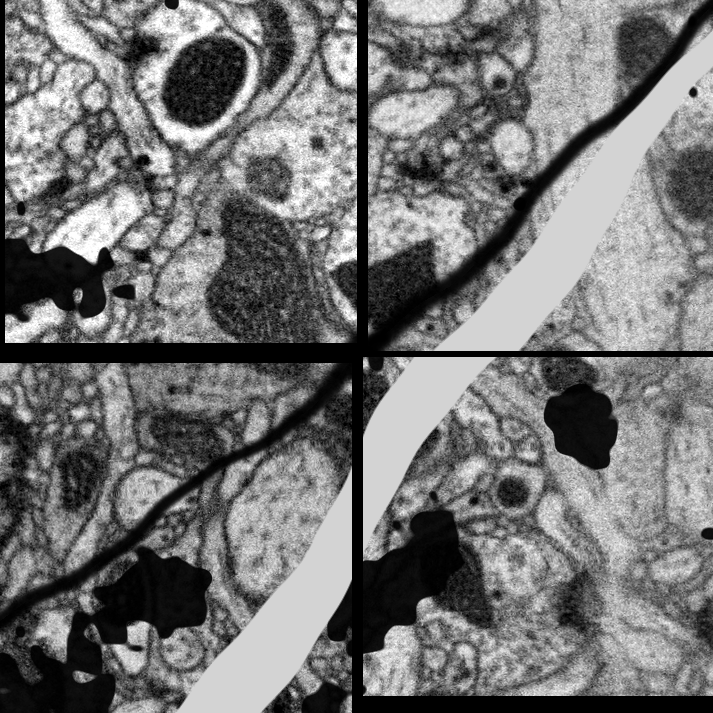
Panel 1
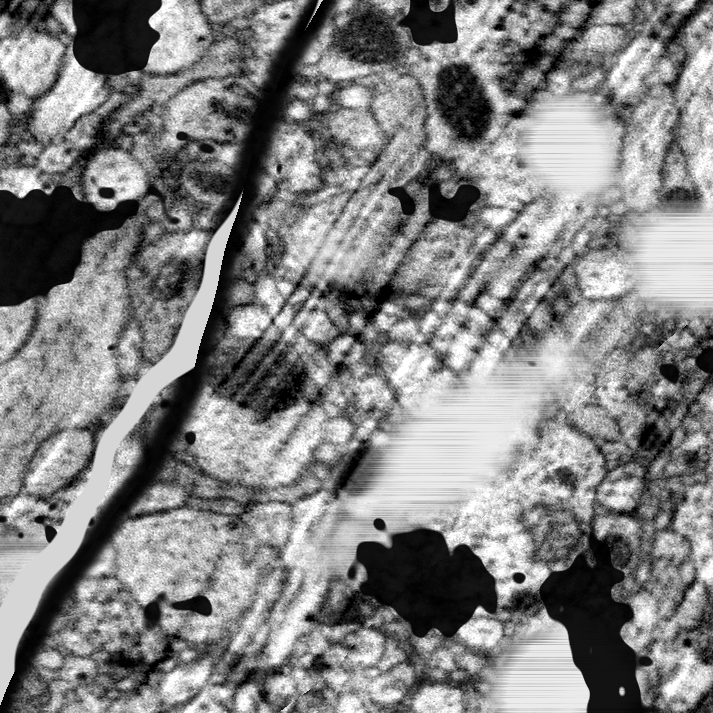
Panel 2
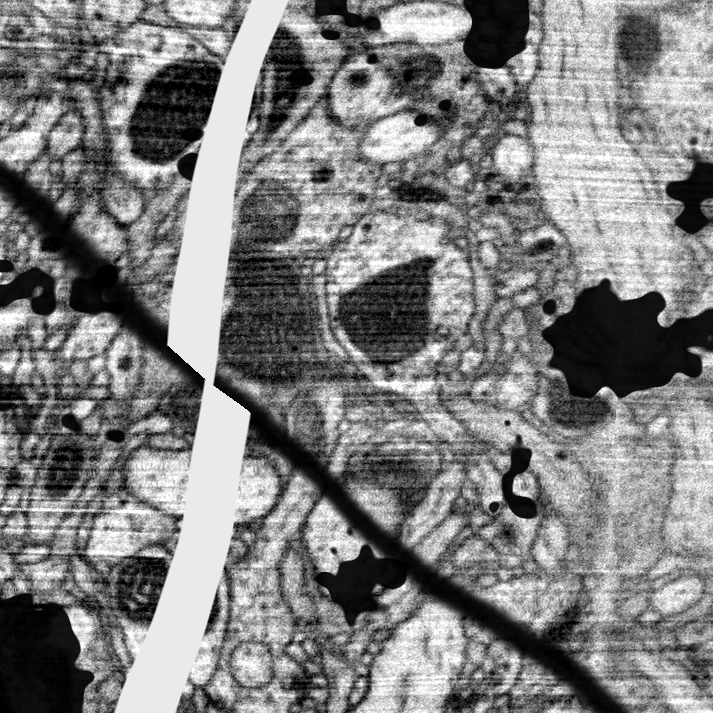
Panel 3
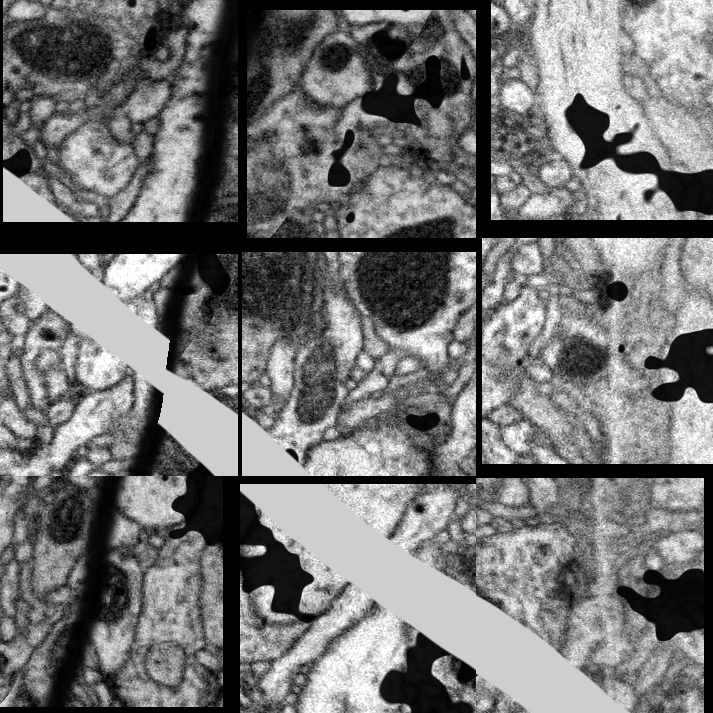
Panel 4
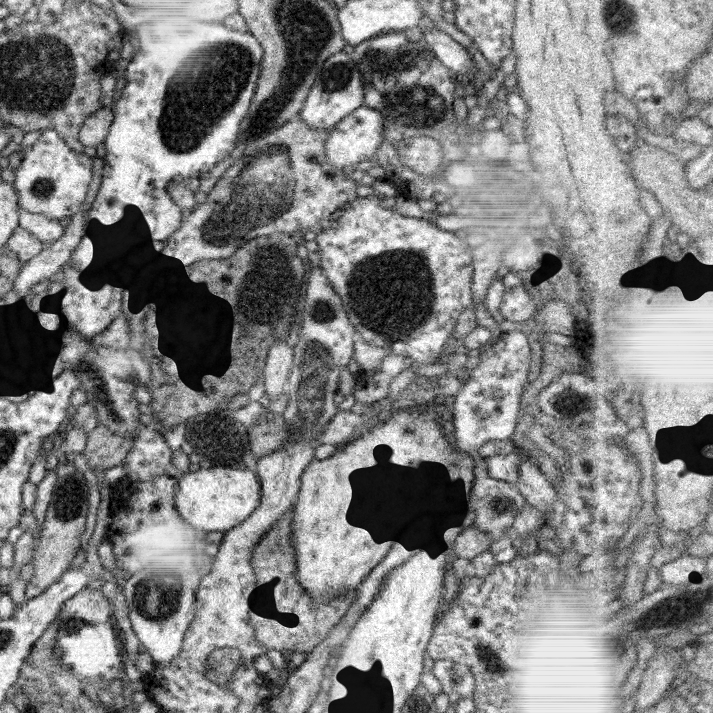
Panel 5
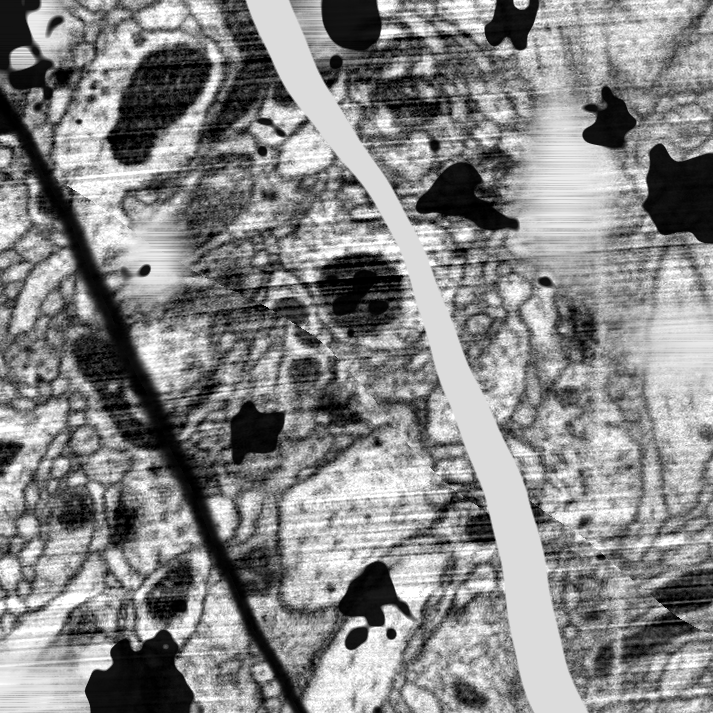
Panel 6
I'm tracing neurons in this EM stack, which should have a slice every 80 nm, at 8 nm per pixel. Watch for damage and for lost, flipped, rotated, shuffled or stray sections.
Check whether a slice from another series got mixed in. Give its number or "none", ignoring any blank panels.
2

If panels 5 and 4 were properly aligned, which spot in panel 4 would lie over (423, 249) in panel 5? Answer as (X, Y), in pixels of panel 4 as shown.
(445, 223)

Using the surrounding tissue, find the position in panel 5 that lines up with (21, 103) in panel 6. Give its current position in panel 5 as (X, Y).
(69, 94)

